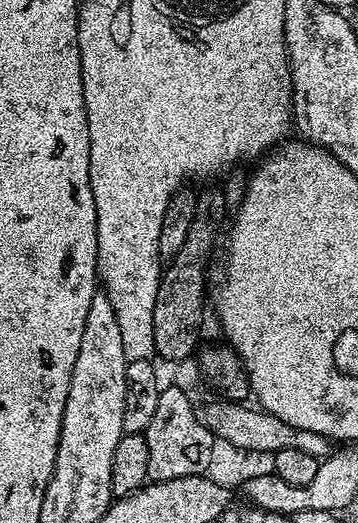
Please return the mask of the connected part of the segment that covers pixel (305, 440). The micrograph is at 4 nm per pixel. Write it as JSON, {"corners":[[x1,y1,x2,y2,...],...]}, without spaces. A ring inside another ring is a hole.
{"corners":[[217,401,202,407,199,416,204,425,216,438,227,440,243,450,259,450,276,454,279,450,301,451,318,459,324,459,331,455,333,445,330,438,318,435,313,431,305,431,302,428,291,427,284,423,278,416,242,402]]}

